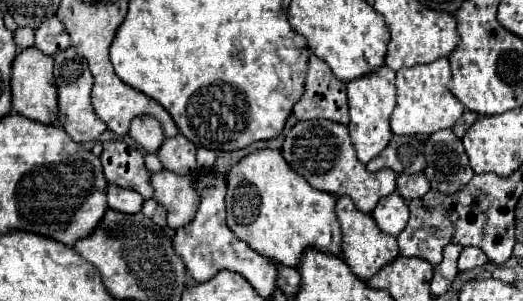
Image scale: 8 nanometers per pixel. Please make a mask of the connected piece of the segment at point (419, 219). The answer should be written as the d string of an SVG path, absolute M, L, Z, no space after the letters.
M421 199L409 201L407 227L397 235L399 255L421 257L431 265L443 259L443 247L451 241L451 223L439 209L423 209Z

